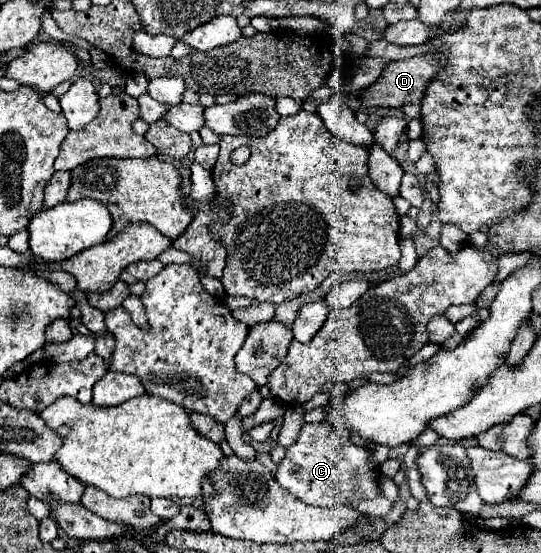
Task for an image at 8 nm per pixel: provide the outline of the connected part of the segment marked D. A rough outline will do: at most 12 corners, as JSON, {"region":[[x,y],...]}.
{"region":[[427,55],[387,63],[365,107],[419,119],[425,85],[443,65]]}

